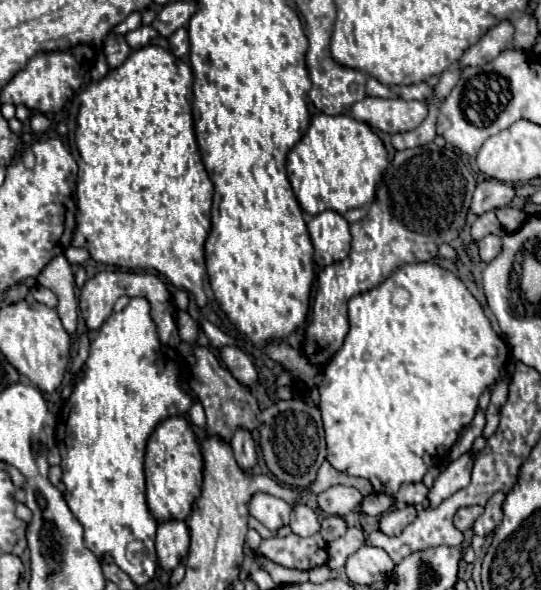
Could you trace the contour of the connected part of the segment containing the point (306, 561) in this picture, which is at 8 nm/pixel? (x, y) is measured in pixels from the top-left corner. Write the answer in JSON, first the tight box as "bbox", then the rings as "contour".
{"bbox":[256,533,328,571],"contour":[[[294,533],[288,537],[268,537],[262,539],[256,553],[260,557],[270,559],[276,565],[284,565],[290,569],[306,569],[306,571],[320,567],[328,561],[326,541],[322,539],[320,533],[306,539]]]}

